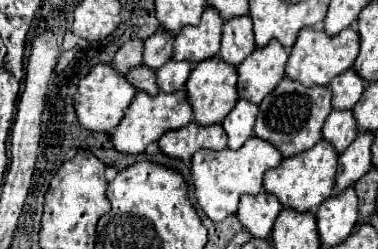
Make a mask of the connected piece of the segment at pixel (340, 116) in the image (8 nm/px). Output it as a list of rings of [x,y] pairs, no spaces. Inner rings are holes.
[[[330,112],[324,128],[322,128],[322,140],[330,142],[338,154],[342,154],[350,142],[358,136],[356,132],[356,120],[352,120],[352,112]]]

